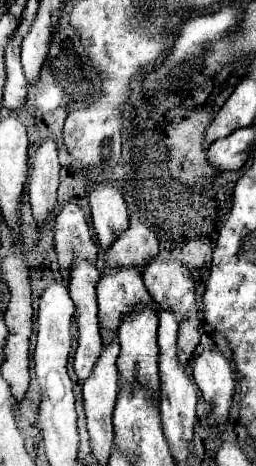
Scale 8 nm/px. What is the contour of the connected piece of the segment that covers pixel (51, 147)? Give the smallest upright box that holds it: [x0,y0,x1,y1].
[29,138,59,228]

